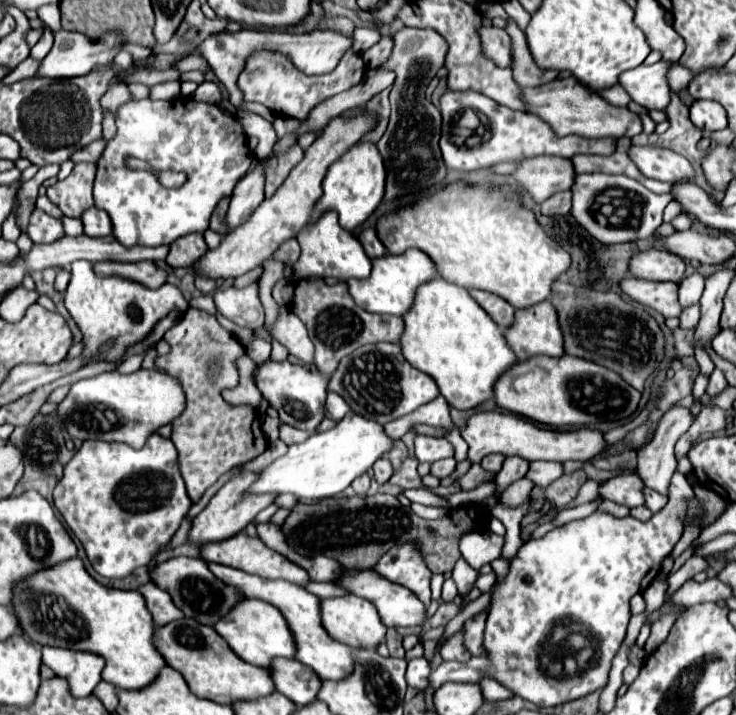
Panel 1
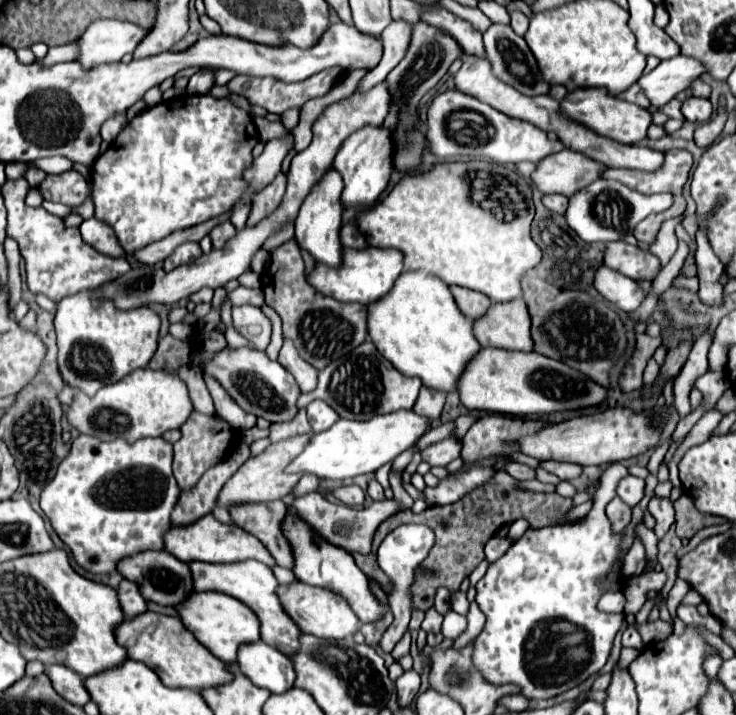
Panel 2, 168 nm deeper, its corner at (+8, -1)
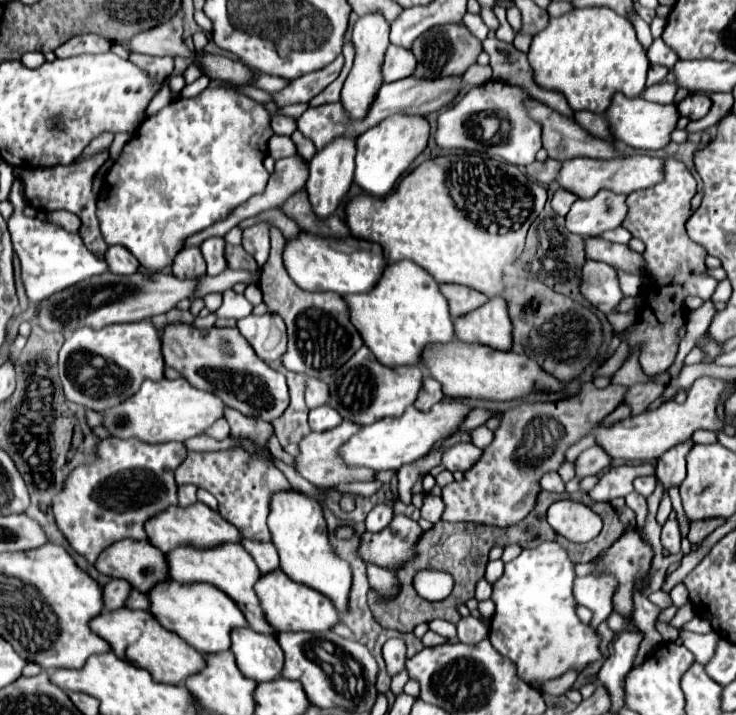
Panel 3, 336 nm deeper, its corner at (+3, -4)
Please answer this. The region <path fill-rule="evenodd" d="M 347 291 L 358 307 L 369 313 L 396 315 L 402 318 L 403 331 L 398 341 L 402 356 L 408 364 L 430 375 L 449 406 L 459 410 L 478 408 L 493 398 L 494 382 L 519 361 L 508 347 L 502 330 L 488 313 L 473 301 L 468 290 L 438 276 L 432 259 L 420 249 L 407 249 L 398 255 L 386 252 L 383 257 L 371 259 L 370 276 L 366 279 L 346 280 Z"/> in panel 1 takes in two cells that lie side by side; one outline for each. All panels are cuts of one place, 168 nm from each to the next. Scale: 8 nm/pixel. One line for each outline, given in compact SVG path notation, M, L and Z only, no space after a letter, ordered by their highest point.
M407 249L398 255L386 252L383 257L371 259L370 276L366 279L346 280L347 291L358 307L379 315L404 316L414 302L416 288L434 277L439 277L432 259L420 249Z
M434 277L416 288L414 302L402 316L402 322L403 331L398 344L404 360L415 369L430 375L449 406L459 410L478 408L483 402L493 398L496 379L504 370L519 361L506 344L502 330L488 313L473 301L468 290L442 277Z

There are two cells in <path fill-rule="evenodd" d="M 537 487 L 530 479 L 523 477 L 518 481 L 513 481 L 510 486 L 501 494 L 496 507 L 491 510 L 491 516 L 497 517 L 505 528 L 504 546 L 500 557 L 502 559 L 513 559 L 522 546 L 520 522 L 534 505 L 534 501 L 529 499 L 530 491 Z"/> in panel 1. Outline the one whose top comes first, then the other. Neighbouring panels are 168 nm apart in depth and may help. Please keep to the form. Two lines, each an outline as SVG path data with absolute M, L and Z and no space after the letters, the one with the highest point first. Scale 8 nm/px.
M526 476L518 481L513 481L501 494L499 502L507 506L520 506L528 500L528 495L534 487L537 487L536 484Z
M532 499L526 500L520 506L507 506L498 502L495 505L496 507L491 510L491 516L502 521L505 528L504 546L502 546L500 554L502 559L513 559L516 552L518 552L518 548L522 546L520 522L527 515L526 513L530 511L532 505L534 505Z

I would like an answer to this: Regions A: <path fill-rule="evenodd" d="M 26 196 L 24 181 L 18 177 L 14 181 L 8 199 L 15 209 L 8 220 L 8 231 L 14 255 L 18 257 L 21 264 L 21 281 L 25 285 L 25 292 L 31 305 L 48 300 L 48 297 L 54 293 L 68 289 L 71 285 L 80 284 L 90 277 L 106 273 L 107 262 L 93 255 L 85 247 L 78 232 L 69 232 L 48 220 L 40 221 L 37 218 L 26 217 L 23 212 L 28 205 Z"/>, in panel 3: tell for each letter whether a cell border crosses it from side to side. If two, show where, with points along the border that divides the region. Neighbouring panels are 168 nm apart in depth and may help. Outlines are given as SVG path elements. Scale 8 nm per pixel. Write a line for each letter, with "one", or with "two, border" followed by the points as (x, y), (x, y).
A: one

